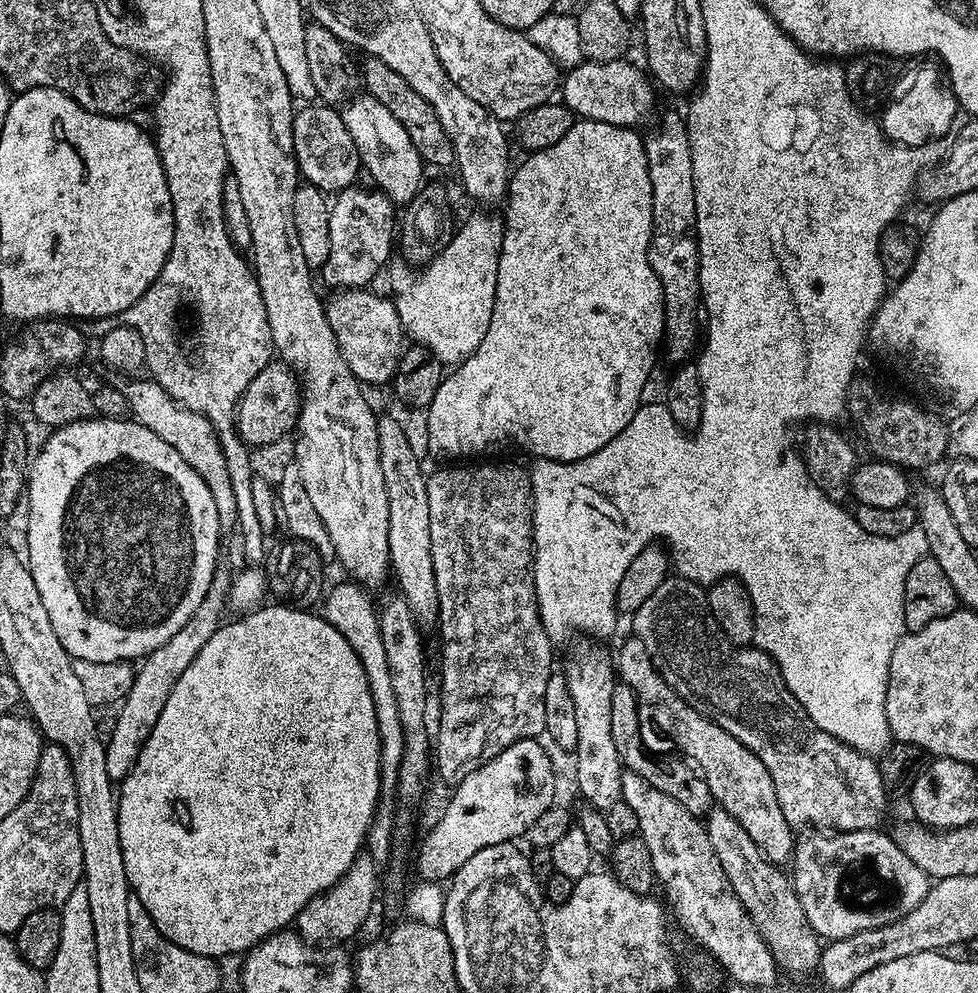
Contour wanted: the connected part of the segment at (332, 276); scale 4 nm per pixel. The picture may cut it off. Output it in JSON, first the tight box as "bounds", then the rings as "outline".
{"bounds":[320,186,398,289],"outline":[[[353,186],[335,193],[330,214],[330,252],[320,269],[323,280],[339,289],[364,288],[394,252],[398,208],[384,192]]]}

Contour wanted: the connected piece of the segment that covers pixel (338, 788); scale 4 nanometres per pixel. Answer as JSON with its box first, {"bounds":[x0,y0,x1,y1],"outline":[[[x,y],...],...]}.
{"bounds":[116,602,382,958],"outline":[[[272,602],[269,608],[266,607],[260,606],[239,618],[232,618],[236,620],[230,621],[229,624],[228,621],[221,623],[220,629],[210,638],[210,642],[206,642],[206,646],[202,646],[202,650],[198,650],[198,654],[190,662],[190,666],[186,666],[186,670],[182,670],[182,678],[178,678],[178,682],[174,682],[174,690],[170,690],[170,698],[166,698],[166,706],[162,710],[162,714],[158,714],[158,722],[154,722],[154,730],[150,730],[134,766],[118,784],[116,821],[118,822],[118,838],[122,846],[122,862],[126,866],[129,889],[134,893],[135,899],[142,906],[146,906],[154,926],[167,940],[182,946],[182,950],[190,950],[194,954],[213,958],[228,956],[231,952],[247,953],[248,949],[253,948],[261,940],[265,940],[267,936],[273,936],[276,932],[287,929],[295,921],[297,914],[314,897],[327,892],[329,888],[333,888],[346,874],[346,870],[350,870],[350,866],[355,862],[357,856],[361,855],[368,838],[368,827],[372,825],[372,815],[376,813],[376,806],[382,799],[378,722],[374,714],[374,702],[370,694],[370,686],[366,682],[366,670],[362,670],[362,662],[358,658],[358,654],[354,654],[350,642],[346,638],[342,638],[342,634],[338,634],[338,630],[334,630],[334,626],[330,626],[330,622],[326,622],[323,615],[316,613],[315,616],[312,610],[305,610],[300,606],[289,606],[284,602]]]}

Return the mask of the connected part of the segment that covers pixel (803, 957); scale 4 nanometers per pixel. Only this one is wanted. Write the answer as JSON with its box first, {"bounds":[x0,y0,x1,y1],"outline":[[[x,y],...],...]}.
{"bounds":[706,807,822,976],"outline":[[[713,807],[707,813],[706,827],[710,846],[714,846],[714,854],[718,854],[718,862],[722,862],[722,870],[726,870],[730,886],[734,886],[734,894],[738,894],[746,906],[750,918],[772,951],[777,969],[784,971],[785,968],[796,976],[815,973],[820,965],[822,941],[802,910],[802,902],[798,902],[791,879],[785,873],[783,876],[777,865],[761,856],[750,834],[742,830],[740,823],[725,808]]]}

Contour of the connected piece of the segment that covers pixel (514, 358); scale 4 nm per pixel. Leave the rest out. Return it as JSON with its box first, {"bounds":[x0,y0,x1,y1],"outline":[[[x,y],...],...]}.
{"bounds":[426,119,665,464],"outline":[[[577,119],[573,123],[570,130],[566,130],[566,134],[562,134],[562,138],[558,138],[558,142],[554,142],[554,146],[542,148],[531,153],[529,160],[524,160],[520,164],[520,169],[511,173],[508,181],[508,194],[506,197],[506,205],[508,204],[508,213],[503,213],[504,237],[502,238],[502,250],[498,258],[498,282],[496,283],[496,293],[494,294],[494,310],[490,318],[490,326],[486,330],[486,338],[482,338],[482,342],[474,351],[468,355],[459,364],[451,369],[452,372],[441,379],[438,386],[438,394],[434,394],[434,402],[426,409],[428,416],[428,448],[436,456],[464,456],[460,458],[476,458],[479,452],[484,452],[488,448],[488,444],[517,444],[524,452],[536,456],[540,460],[559,460],[561,464],[571,464],[573,460],[581,460],[590,454],[594,454],[598,450],[602,450],[602,446],[606,446],[606,442],[610,442],[618,434],[622,434],[622,430],[626,430],[626,426],[630,422],[630,418],[634,418],[634,414],[642,403],[640,395],[644,392],[644,387],[648,384],[648,375],[652,372],[652,363],[656,360],[656,343],[661,343],[662,337],[665,335],[664,326],[664,291],[660,285],[660,279],[654,274],[654,270],[648,261],[648,246],[652,243],[652,187],[650,186],[650,170],[646,166],[646,150],[641,133],[635,127],[624,127],[622,125],[610,125],[608,122],[600,122],[587,119]]]}

